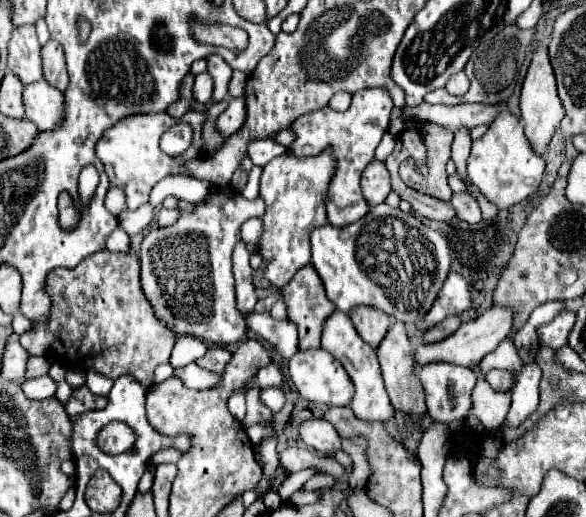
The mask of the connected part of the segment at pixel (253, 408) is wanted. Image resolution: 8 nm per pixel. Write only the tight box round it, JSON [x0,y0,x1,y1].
[243,389,273,427]

